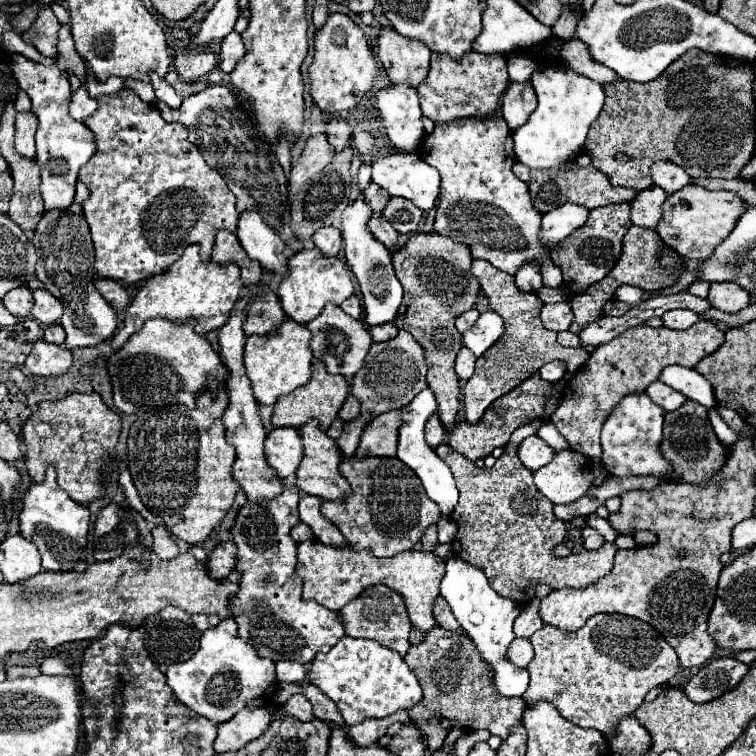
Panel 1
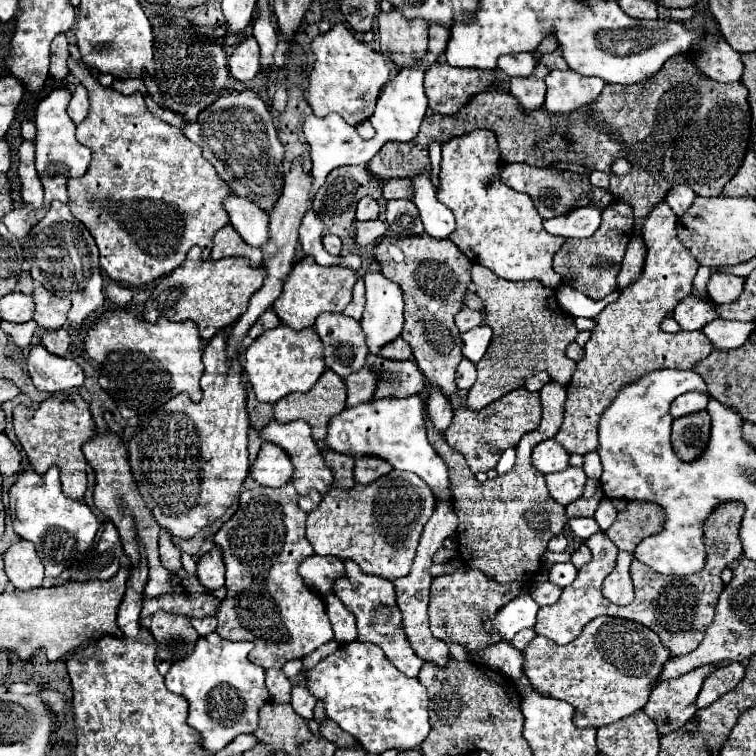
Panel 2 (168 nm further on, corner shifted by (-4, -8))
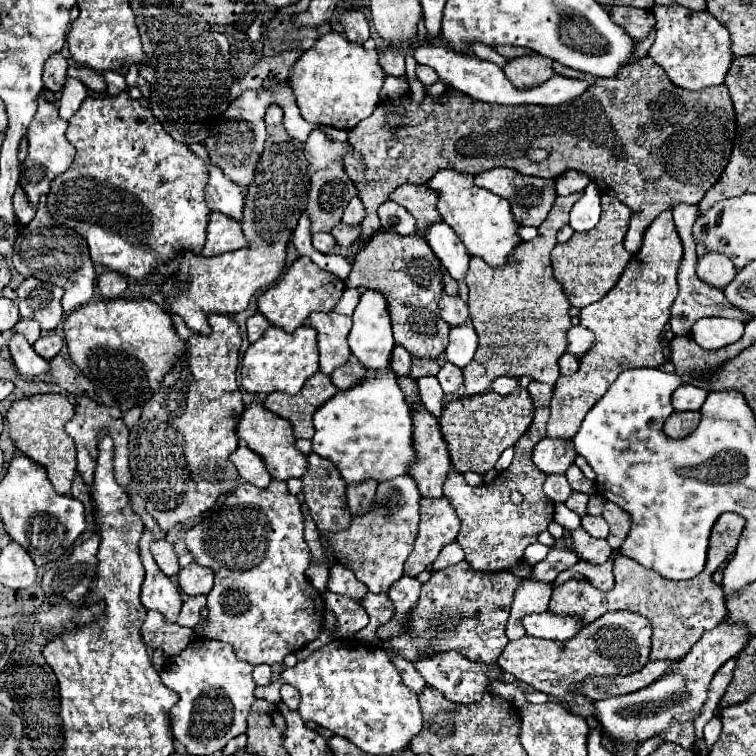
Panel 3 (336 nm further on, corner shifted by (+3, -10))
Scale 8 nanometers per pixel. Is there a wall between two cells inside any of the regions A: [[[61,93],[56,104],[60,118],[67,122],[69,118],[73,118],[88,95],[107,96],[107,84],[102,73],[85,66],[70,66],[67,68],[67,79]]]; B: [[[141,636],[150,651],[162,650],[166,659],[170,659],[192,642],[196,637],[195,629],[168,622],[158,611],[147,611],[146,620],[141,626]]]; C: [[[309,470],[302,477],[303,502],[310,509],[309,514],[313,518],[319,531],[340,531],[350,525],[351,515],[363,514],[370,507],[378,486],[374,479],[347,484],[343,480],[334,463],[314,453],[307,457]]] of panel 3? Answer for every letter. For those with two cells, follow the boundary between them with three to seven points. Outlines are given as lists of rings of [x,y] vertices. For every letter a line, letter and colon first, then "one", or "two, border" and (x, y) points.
A: two, border (67, 77), (72, 76), (79, 79), (90, 93)
B: one
C: two, border (347, 484), (344, 488), (346, 506), (351, 514)

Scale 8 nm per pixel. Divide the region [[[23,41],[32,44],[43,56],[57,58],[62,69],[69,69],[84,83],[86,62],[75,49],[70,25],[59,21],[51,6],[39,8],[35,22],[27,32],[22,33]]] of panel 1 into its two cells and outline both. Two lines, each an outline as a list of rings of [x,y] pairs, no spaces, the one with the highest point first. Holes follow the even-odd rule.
[[[44,5],[39,8],[35,22],[27,32],[22,33],[23,41],[32,44],[43,56],[57,58],[58,32],[61,29],[61,22],[55,16],[51,6]]]
[[[61,22],[61,29],[58,32],[58,64],[62,69],[69,69],[84,83],[86,80],[86,62],[81,58],[75,49],[75,43],[71,34],[70,25]]]

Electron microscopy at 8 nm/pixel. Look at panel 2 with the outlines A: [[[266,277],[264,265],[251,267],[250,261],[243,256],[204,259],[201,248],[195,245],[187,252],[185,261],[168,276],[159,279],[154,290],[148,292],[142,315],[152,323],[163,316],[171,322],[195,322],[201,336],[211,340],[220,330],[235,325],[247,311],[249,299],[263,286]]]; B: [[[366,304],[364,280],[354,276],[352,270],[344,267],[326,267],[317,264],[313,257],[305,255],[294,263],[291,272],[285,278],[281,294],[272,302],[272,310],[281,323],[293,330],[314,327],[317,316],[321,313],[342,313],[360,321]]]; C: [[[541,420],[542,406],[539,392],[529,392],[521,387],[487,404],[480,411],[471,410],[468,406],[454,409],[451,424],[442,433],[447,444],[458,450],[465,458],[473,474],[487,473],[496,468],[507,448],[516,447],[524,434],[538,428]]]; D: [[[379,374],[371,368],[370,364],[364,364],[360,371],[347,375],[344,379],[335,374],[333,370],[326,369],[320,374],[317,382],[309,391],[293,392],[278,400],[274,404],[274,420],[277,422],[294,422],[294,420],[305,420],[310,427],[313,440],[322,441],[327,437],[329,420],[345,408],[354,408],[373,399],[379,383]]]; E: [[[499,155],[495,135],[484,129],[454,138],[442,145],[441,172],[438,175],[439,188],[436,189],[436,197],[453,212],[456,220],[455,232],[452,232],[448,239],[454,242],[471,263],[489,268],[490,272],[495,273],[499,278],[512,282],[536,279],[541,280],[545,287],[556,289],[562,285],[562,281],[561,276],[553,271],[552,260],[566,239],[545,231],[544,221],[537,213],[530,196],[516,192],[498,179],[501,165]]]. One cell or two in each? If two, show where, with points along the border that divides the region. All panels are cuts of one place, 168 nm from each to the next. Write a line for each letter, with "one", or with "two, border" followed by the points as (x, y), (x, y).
A: one
B: two, border (358, 277), (351, 290), (351, 299), (342, 312)
C: one
D: two, border (344, 379), (345, 393), (346, 407)
E: one

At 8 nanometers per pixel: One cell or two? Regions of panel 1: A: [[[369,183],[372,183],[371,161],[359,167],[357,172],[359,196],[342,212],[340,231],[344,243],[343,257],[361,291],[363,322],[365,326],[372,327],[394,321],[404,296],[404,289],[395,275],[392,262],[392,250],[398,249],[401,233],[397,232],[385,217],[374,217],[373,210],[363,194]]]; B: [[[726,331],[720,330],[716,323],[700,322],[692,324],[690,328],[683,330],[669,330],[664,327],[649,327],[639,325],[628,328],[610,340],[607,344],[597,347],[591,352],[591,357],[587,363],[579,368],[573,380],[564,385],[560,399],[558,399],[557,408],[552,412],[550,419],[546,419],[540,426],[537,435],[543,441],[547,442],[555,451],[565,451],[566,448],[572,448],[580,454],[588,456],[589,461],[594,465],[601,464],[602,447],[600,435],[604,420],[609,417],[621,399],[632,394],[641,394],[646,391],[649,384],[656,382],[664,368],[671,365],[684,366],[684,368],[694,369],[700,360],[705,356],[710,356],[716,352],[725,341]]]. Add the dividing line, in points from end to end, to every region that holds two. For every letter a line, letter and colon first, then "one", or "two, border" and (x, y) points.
A: two, border (373, 216), (368, 222), (370, 231), (391, 250)
B: two, border (550, 419), (559, 433), (569, 447)

